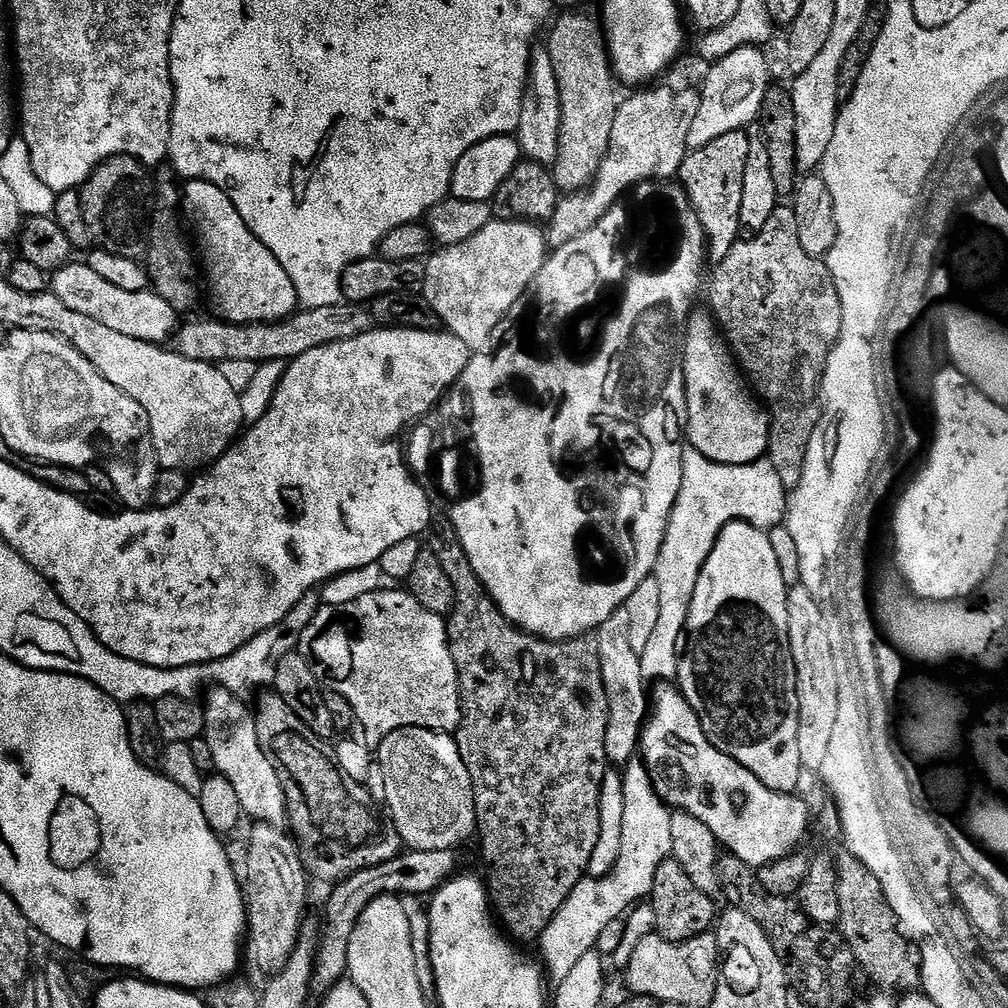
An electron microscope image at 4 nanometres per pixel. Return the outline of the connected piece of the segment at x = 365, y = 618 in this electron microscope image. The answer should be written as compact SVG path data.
M407 590L366 594L341 608L321 606L304 632L302 651L313 664L321 685L348 699L364 731L362 740L369 746L379 746L394 730L403 728L428 728L431 732L452 734L460 726L460 679L448 645L445 617L426 610Z

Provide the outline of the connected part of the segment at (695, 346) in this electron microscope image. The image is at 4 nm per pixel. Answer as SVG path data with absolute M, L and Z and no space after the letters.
M693 311L682 333L686 440L719 464L754 464L768 451L768 418L750 395L715 319L704 312Z

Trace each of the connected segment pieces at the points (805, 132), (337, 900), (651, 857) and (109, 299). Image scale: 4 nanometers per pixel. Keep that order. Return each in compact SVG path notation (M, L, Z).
M830 36L821 53L814 58L804 73L797 75L790 85L790 93L794 114L796 115L796 162L801 173L812 174L821 167L823 155L833 147L831 142L834 137L834 126L837 111L842 104L840 91L840 68L845 58L850 55L847 41Z
M453 849L446 850L430 850L429 852L417 852L415 850L401 851L399 856L393 858L390 862L379 864L373 868L367 868L361 872L355 872L354 875L348 876L345 880L339 881L335 885L336 888L328 896L328 905L324 908L324 924L322 920L322 931L320 933L320 947L316 954L316 963L312 965L312 984L311 991L313 993L326 994L333 986L345 979L348 970L348 943L350 942L350 934L354 930L356 920L362 914L362 910L366 908L372 899L376 896L416 896L427 897L436 891L438 885L445 878L451 877L457 871L456 855Z
M636 758L624 766L624 813L622 814L622 846L618 862L605 876L585 875L570 890L570 898L562 902L562 910L554 914L550 926L540 936L538 947L544 955L543 967L553 985L562 983L566 974L582 959L582 954L593 951L604 931L629 910L652 895L654 874L664 860L672 856L672 812L660 795L653 790L652 779L643 759Z
M70 262L64 268L60 268L54 273L50 280L51 295L57 296L61 302L70 310L78 310L78 314L86 314L86 318L94 318L94 322L102 322L102 326L110 326L110 330L118 330L118 334L126 334L126 338L138 338L145 340L148 344L165 343L164 339L171 337L178 328L178 313L155 291L145 290L142 292L131 292L122 290L114 286L111 282L106 282L94 270L90 270L87 262Z

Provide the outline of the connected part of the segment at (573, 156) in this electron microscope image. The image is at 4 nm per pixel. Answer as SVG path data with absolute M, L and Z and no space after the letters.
M588 12L562 13L546 40L546 47L553 59L561 94L557 160L551 164L550 171L561 193L583 192L598 174L608 152L610 130L618 107L618 80L612 71L601 21Z

